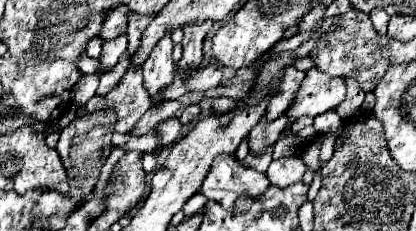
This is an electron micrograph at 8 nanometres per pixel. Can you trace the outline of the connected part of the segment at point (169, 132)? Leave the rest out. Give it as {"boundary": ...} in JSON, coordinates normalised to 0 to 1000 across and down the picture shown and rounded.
{"boundary":[[[409,511],[409,519],[394,519],[389,537],[380,537],[380,589],[385,589],[389,632],[423,623],[423,606],[433,597],[433,554],[438,554],[438,537],[423,511]]]}

